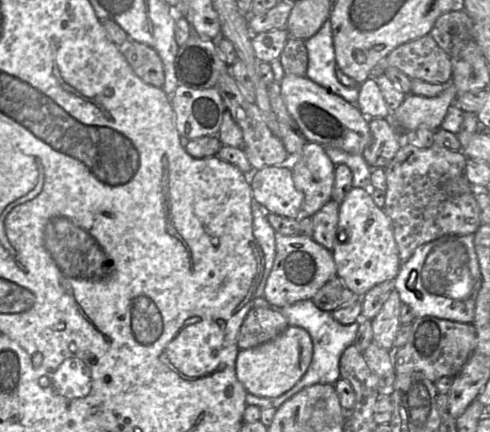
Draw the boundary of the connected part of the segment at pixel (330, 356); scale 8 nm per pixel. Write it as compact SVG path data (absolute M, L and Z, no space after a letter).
M257 297L253 300L253 307L266 307L281 312L288 320L290 326L304 328L310 335L313 343L312 361L303 377L287 392L276 397L272 401L272 407L277 409L285 401L290 399L300 390L314 384L334 385L340 378L339 362L344 350L355 343L359 322L355 321L349 325L339 323L332 315L332 312L318 308L311 299L302 300L294 304L277 307L271 305L264 297Z

